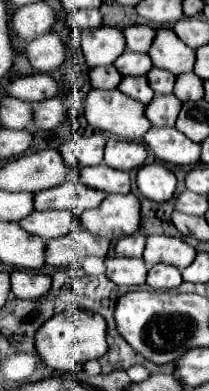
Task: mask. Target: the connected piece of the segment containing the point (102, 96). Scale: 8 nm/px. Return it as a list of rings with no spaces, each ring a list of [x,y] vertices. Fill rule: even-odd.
[[[90,89],[90,91],[86,93],[86,97],[82,99],[80,105],[78,105],[78,103],[72,99],[72,95],[70,95],[68,101],[66,101],[66,107],[68,107],[68,111],[70,111],[72,121],[74,121],[74,117],[78,117],[78,113],[80,113],[80,115],[86,117],[86,121],[88,121],[88,125],[90,125],[92,129],[106,131],[106,133],[118,135],[118,137],[122,137],[122,139],[140,141],[140,139],[144,137],[144,133],[152,127],[152,125],[148,123],[148,119],[144,119],[144,105],[142,105],[140,101],[136,101],[136,99],[130,99],[128,95],[124,95],[124,93],[116,91],[116,89],[114,89],[114,91]],[[126,135],[134,135],[134,137],[126,137]]]

